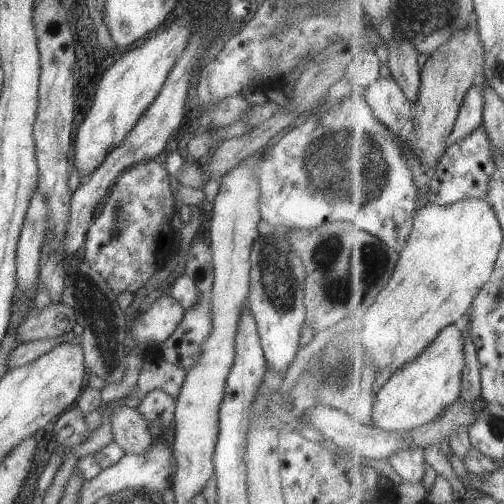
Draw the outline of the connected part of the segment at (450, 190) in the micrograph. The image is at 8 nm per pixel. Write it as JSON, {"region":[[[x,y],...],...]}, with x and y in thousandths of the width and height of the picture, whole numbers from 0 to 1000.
{"region":[[[962,244],[958,250],[950,250],[942,258],[942,266],[911,278],[907,286],[899,286],[885,296],[885,302],[875,310],[869,327],[865,329],[859,347],[855,347],[851,393],[853,403],[861,407],[887,409],[915,397],[935,395],[935,393],[964,393],[966,377],[970,377],[970,365],[974,353],[986,347],[982,329],[982,308],[978,298],[974,298],[976,282],[962,254]]]}

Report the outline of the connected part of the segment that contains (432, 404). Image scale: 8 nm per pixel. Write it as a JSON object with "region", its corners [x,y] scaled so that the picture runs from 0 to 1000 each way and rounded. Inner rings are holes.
{"region":[[[907,643],[879,651],[861,679],[847,688],[835,706],[800,722],[792,734],[782,736],[776,748],[756,760],[750,790],[740,815],[740,847],[764,855],[813,855],[821,849],[859,837],[885,812],[889,812],[915,786],[915,746],[923,726],[923,698],[919,696],[919,667]]]}

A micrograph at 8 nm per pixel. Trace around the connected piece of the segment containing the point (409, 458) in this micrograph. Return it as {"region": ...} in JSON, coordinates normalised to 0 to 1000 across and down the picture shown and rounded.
{"region":[[[800,889],[768,911],[768,927],[780,929],[798,948],[800,956],[835,960],[847,937],[847,917],[839,889]]]}

